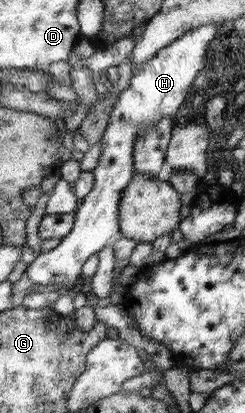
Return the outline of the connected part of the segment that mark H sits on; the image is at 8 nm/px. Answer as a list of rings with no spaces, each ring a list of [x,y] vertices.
[[[205,24],[178,37],[172,44],[162,48],[158,54],[140,64],[130,80],[130,86],[118,94],[110,112],[110,122],[100,140],[100,158],[92,171],[92,191],[75,210],[72,230],[60,240],[56,248],[41,252],[25,270],[33,284],[66,284],[71,288],[82,276],[84,262],[93,254],[107,246],[120,235],[120,204],[122,194],[130,186],[136,169],[133,153],[135,140],[140,129],[152,127],[154,123],[174,117],[184,102],[190,101],[193,83],[204,68],[208,57],[208,47],[218,36],[216,29],[220,24]]]

